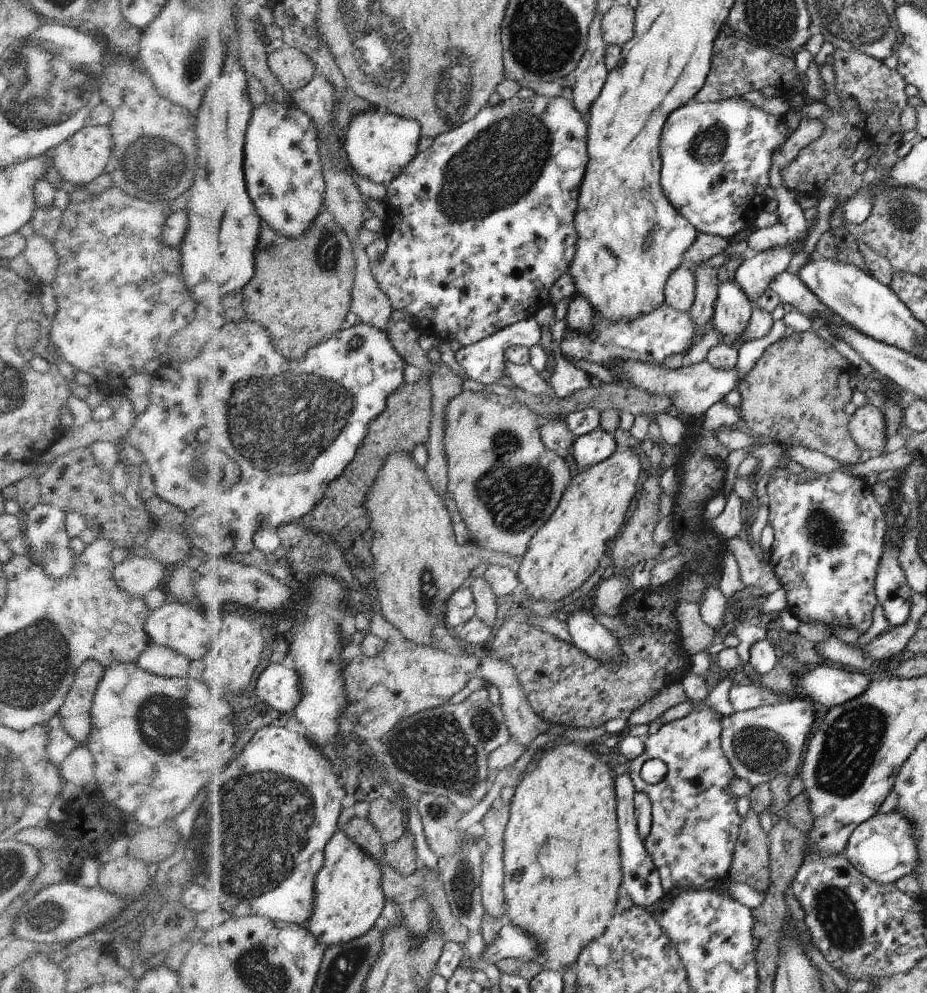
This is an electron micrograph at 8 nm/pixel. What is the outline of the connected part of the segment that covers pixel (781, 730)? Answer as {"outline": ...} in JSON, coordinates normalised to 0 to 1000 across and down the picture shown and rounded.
{"outline":[[[859,701],[847,708],[793,716],[784,721],[779,726],[778,751],[794,781],[806,785],[813,794],[840,781],[862,780],[869,749],[878,735],[878,723],[879,716],[874,706]]]}

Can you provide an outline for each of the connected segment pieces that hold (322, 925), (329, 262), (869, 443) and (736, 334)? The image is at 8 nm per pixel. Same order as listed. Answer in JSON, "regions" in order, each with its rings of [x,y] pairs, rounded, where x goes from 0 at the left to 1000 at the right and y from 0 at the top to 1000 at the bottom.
{"regions":[[[[365,837],[353,852],[352,868],[342,884],[342,916],[332,934],[352,954],[391,945],[414,920],[417,900],[411,868],[372,837]]],[[[354,210],[326,241],[309,239],[285,226],[282,244],[277,278],[261,292],[254,308],[264,320],[283,325],[293,334],[300,352],[323,366],[337,351],[373,331],[385,288],[382,244]]],[[[934,403],[931,409],[926,410],[917,419],[916,436],[930,453],[948,458],[955,453],[957,429],[951,413]]],[[[780,279],[776,288],[773,301],[766,322],[766,329],[779,337],[779,344],[798,348],[808,324],[810,323],[811,306],[804,293],[794,282],[786,283]]]]}

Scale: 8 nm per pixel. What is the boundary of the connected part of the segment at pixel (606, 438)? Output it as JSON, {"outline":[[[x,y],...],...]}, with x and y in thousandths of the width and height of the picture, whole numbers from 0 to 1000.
{"outline":[[[649,431],[636,434],[634,437],[624,440],[619,445],[619,463],[622,471],[630,469],[641,469],[667,452],[661,436],[657,436]]]}

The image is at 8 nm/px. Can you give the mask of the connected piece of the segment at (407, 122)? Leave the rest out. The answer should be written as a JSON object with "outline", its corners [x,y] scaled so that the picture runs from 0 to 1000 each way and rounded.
{"outline":[[[406,110],[391,112],[379,121],[375,131],[370,135],[370,146],[386,176],[407,184],[421,185],[452,156],[455,137],[456,125],[452,121]]]}

